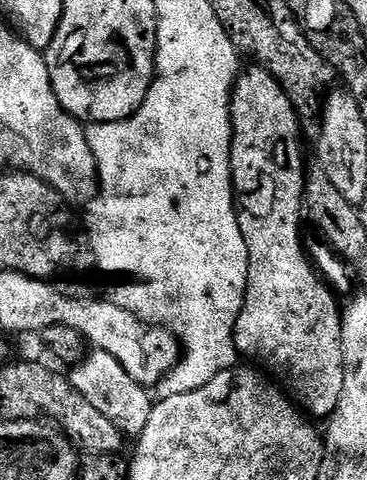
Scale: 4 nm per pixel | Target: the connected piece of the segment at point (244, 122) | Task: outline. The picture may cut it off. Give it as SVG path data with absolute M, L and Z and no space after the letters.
M254 64L251 67L247 74L246 71L239 73L234 93L230 95L230 175L234 181L236 216L250 257L244 304L234 325L234 347L243 359L255 358L263 371L271 370L266 372L285 387L289 397L311 419L326 420L336 404L340 404L340 392L344 389L344 356L340 348L342 315L339 303L334 303L329 288L310 267L298 235L298 225L304 222L302 193L308 169L308 162L302 159L303 123L293 100L265 66Z

